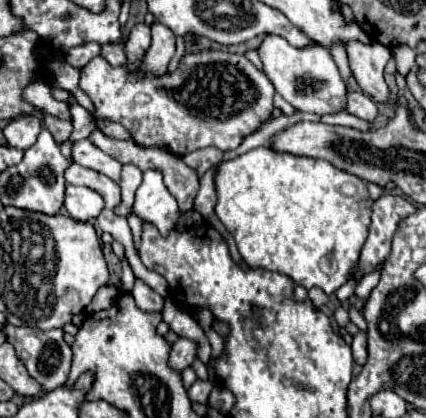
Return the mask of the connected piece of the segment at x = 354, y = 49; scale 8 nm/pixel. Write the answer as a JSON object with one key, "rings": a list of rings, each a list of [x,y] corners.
{"rings":[[[349,41],[345,45],[353,77],[357,79],[363,93],[373,97],[377,103],[389,103],[407,107],[407,101],[403,97],[391,97],[389,87],[383,79],[383,69],[387,61],[391,59],[391,49],[385,45],[379,45],[377,41],[373,45],[363,45],[359,41]]]}

